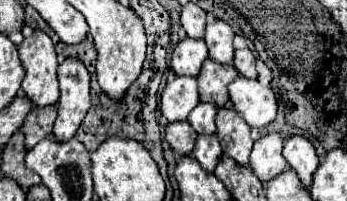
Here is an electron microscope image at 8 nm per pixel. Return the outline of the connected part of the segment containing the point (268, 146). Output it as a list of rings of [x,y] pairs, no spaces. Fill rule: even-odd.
[[[269,132],[253,144],[249,164],[261,182],[275,178],[277,174],[281,174],[281,170],[287,168],[281,148],[283,148],[283,138],[277,132]]]

